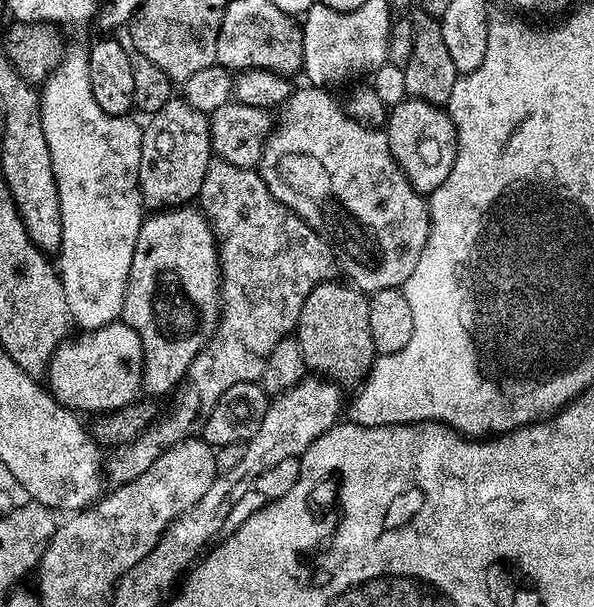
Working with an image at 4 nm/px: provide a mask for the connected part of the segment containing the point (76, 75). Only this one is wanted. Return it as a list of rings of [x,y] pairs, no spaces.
[[[80,45],[67,49],[68,46],[57,60],[55,69],[42,82],[40,106],[42,131],[46,135],[46,147],[50,147],[50,163],[54,167],[58,203],[62,211],[62,243],[58,254],[60,282],[66,291],[66,303],[70,303],[73,322],[81,330],[89,331],[110,324],[124,312],[134,243],[146,216],[138,179],[138,163],[142,159],[142,125],[141,122],[131,121],[131,116],[115,117],[98,107],[98,99],[94,99],[94,91],[90,87],[88,49]]]

